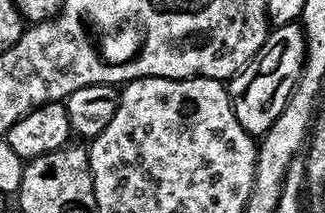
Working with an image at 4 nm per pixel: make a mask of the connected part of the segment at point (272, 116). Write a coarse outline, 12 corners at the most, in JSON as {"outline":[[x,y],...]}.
{"outline":[[301,24],[280,25],[229,78],[240,127],[276,123],[306,61]]}

